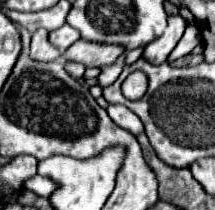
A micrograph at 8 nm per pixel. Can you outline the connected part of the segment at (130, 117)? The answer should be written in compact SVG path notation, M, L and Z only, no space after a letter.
M110 104L106 112L108 112L108 116L112 118L112 122L114 122L116 126L128 130L130 134L138 136L140 132L144 132L144 126L142 126L140 118L138 118L134 112L126 110L124 106L120 106L120 104Z

